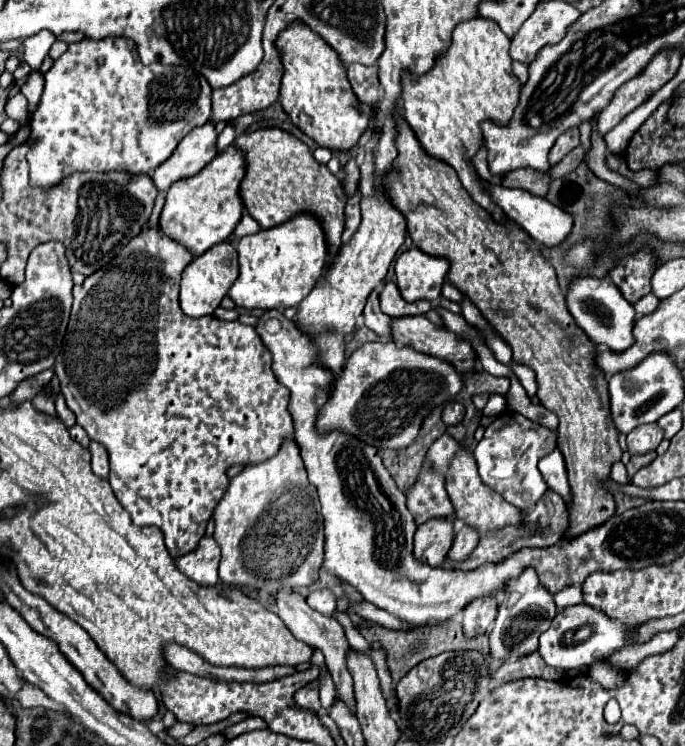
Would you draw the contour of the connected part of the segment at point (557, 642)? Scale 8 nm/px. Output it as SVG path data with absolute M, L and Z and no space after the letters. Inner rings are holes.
M579 603L573 607L565 607L557 613L551 627L539 637L541 657L543 661L553 669L587 669L593 663L601 663L609 659L613 653L635 645L635 633L641 625L629 627L627 623L621 623L617 619L609 619L603 611L597 611L595 607L589 607L587 603ZM583 627L591 629L591 635L587 639L579 639L579 631Z

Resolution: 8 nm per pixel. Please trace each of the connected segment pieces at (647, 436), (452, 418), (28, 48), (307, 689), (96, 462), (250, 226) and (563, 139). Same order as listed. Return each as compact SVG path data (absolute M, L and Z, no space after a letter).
M647 423L641 427L635 427L629 435L627 435L627 449L629 453L647 453L647 451L655 451L657 445L663 439L663 429L657 423Z
M449 403L443 409L443 423L445 425L457 425L463 421L465 415L465 407L461 403Z
M41 31L41 37L31 37L23 43L23 61L31 65L31 69L39 69L43 59L49 55L49 49L55 41L55 35L49 31Z
M311 681L305 687L301 687L293 695L293 701L295 701L295 707L309 709L309 711L317 713L321 709L321 703L319 703L319 681Z
M91 441L89 451L91 451L93 473L99 475L99 477L103 477L103 479L107 479L109 477L109 457L107 457L105 447L101 447L101 443L97 443L97 441Z
M243 215L241 217L241 221L237 223L237 227L235 227L235 231L233 231L233 239L235 241L239 241L241 237L245 237L245 235L251 235L251 233L257 233L261 227L259 227L259 223L251 217L251 215Z
M569 129L565 131L553 145L553 149L549 151L549 163L551 167L557 165L571 149L575 149L579 145L579 129Z

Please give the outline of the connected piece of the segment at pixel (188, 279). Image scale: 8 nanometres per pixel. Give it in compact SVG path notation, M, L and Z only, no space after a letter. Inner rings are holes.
M223 241L221 245L213 245L209 251L205 251L201 257L195 257L185 267L181 279L181 293L179 293L181 309L191 317L211 315L221 303L221 299L227 295L229 287L235 283L237 275L239 275L239 267L237 267L235 247L229 241Z

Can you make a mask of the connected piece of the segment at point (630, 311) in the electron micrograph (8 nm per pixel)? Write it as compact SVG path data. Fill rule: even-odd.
M581 277L571 283L567 295L569 313L575 317L575 323L591 337L593 343L605 345L613 351L625 351L633 345L633 321L635 309L625 301L621 291L613 285L611 279L595 279L595 277Z

